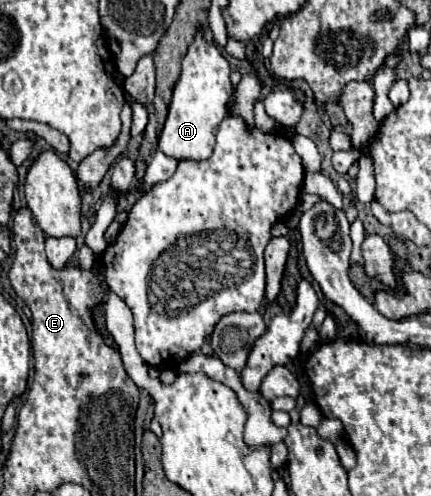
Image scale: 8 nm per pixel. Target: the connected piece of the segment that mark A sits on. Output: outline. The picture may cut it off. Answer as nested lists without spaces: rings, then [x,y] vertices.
[[[198,33],[194,43],[188,47],[186,57],[182,59],[182,73],[174,87],[174,97],[170,103],[164,129],[160,133],[158,149],[168,157],[174,157],[176,161],[208,159],[216,143],[218,125],[222,117],[228,115],[226,105],[230,95],[230,63],[216,45],[208,45],[204,37]]]

